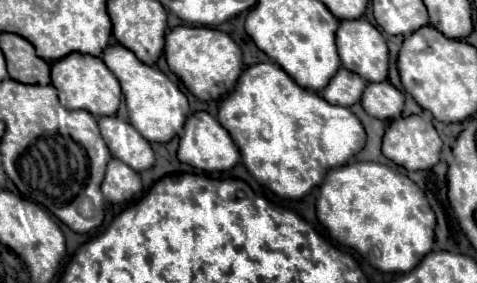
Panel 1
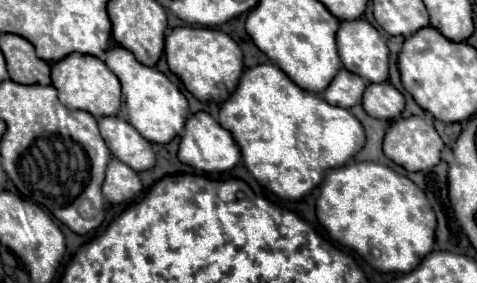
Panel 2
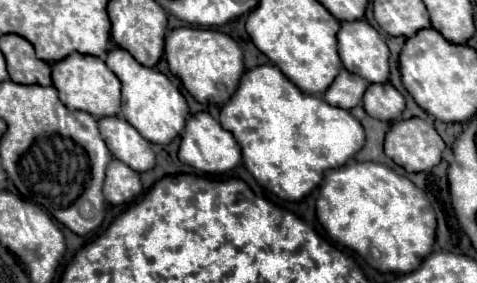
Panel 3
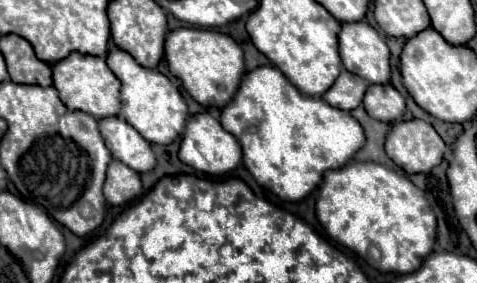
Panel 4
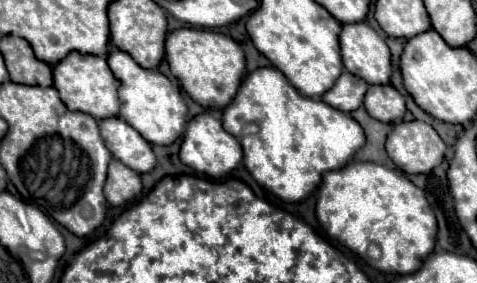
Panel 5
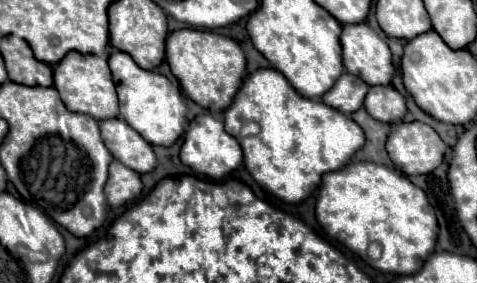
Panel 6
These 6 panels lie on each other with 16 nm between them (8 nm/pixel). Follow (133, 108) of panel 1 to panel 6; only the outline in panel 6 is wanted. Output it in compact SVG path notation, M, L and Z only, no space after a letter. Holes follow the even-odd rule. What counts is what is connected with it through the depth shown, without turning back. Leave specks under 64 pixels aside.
M114 50L108 58L108 66L112 70L114 80L118 82L118 98L120 98L120 118L128 120L144 140L158 146L172 146L184 132L186 126L186 102L182 98L180 88L176 88L166 76L140 68L130 54Z

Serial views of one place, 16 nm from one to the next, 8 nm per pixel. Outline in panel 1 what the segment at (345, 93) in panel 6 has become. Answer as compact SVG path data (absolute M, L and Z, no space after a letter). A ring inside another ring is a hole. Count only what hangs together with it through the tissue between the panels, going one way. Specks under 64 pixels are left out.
M344 66L334 74L334 78L328 82L328 86L320 92L324 100L330 104L344 104L352 106L360 100L362 90L368 82L362 76L356 76L354 72L348 72Z

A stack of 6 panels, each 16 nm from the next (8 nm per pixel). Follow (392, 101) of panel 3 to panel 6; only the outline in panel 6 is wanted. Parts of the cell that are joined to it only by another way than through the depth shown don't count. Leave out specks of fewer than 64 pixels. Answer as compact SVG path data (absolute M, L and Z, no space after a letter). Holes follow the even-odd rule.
M372 86L364 100L366 112L386 124L396 124L406 114L406 100L394 86Z

